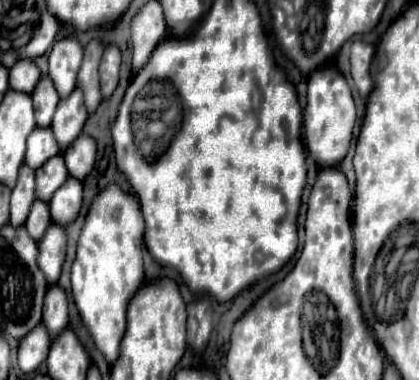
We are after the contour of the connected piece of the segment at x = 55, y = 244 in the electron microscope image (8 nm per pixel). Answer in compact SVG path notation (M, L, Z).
M51 223L43 243L39 243L37 265L43 271L49 285L57 285L61 275L61 265L65 261L65 229Z

